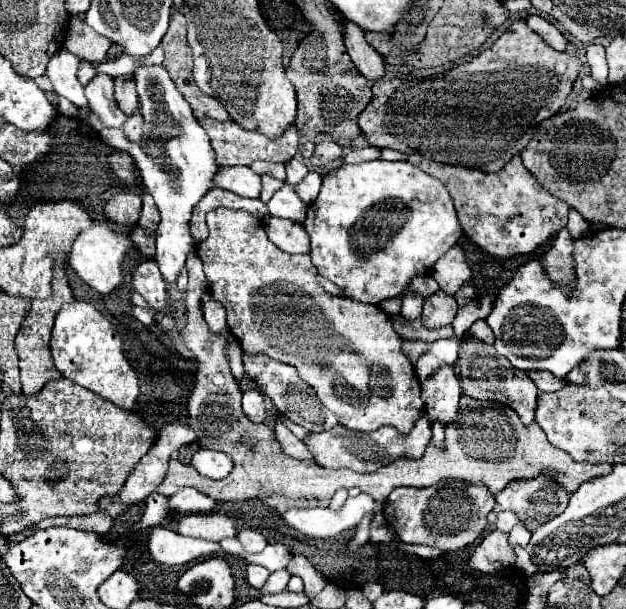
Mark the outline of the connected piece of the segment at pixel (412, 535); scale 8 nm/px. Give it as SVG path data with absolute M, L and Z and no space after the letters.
M436 484L430 488L396 488L386 500L384 516L398 538L406 544L436 546L444 552L472 544L486 528L486 514L494 508L494 496L486 486L474 484Z

